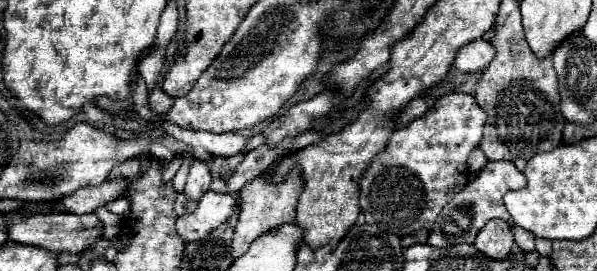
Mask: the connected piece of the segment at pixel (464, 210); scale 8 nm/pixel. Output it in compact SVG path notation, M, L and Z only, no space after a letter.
M488 162L484 170L480 172L480 176L474 182L466 184L466 188L444 206L444 210L436 218L436 224L428 236L428 244L436 248L448 248L448 246L464 244L464 242L472 244L476 234L484 228L488 220L492 218L510 220L506 208L502 208L502 196L508 190L520 190L524 186L526 186L526 178L520 170L516 170L512 162Z

